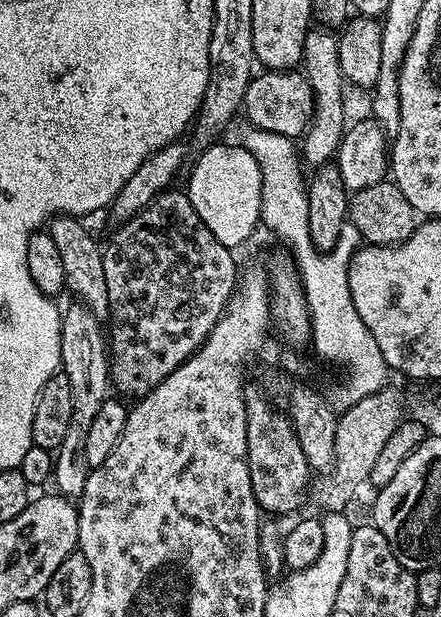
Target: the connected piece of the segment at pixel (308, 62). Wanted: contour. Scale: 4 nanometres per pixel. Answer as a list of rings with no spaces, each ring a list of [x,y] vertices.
[[[311,29],[305,38],[303,74],[313,90],[313,119],[299,143],[299,154],[310,168],[326,166],[336,156],[337,146],[347,130],[345,123],[345,74],[339,65],[338,36],[329,29]]]

